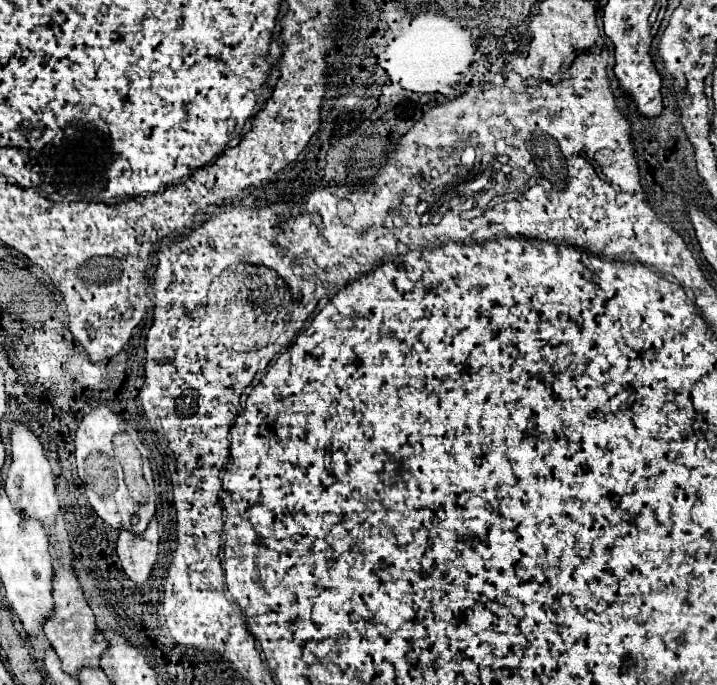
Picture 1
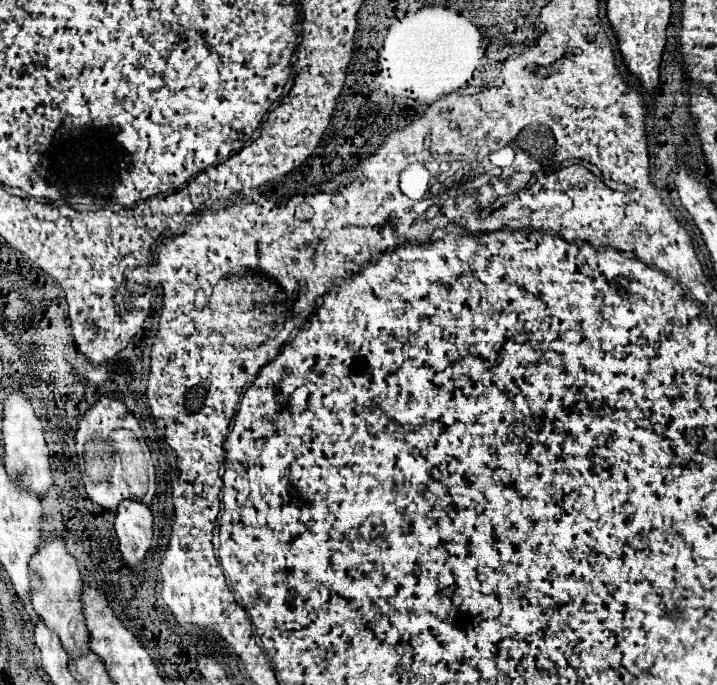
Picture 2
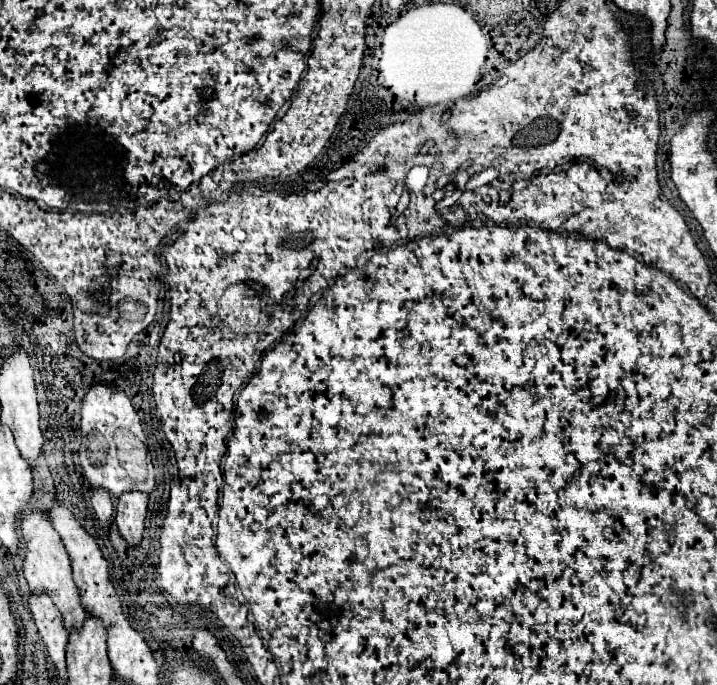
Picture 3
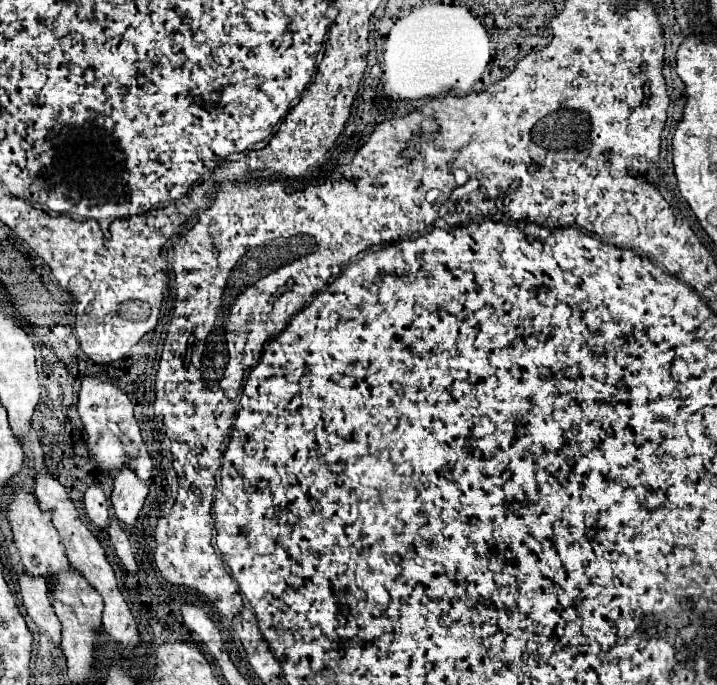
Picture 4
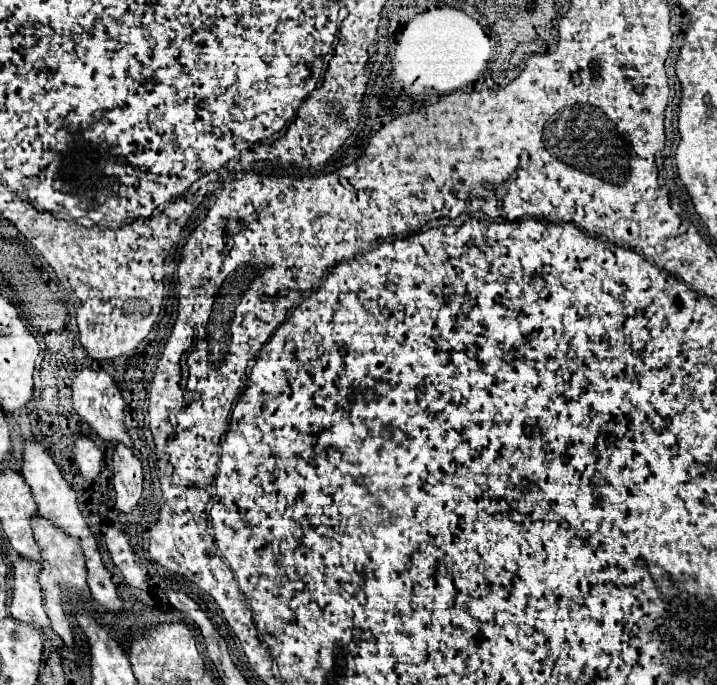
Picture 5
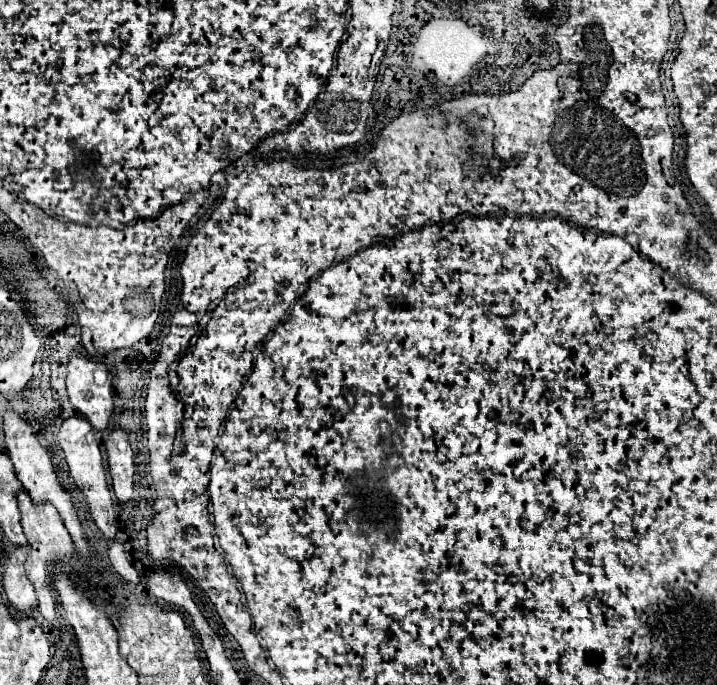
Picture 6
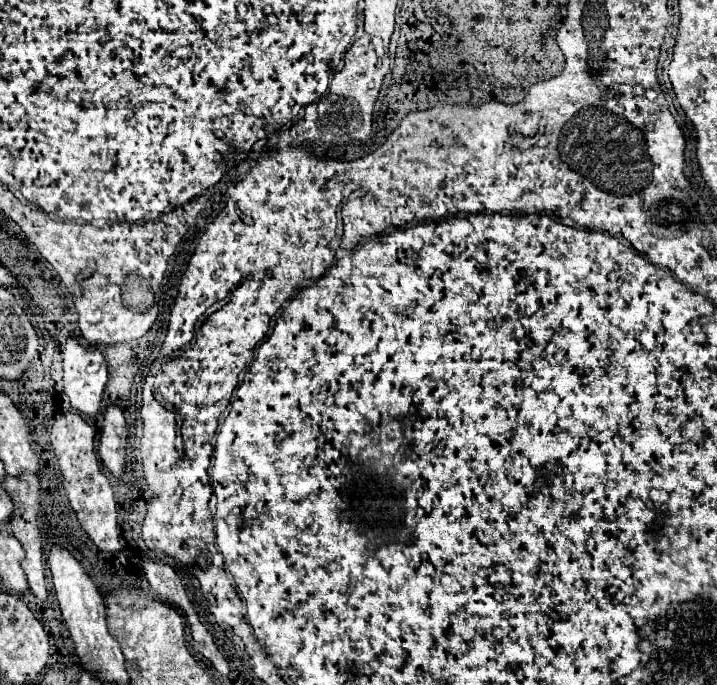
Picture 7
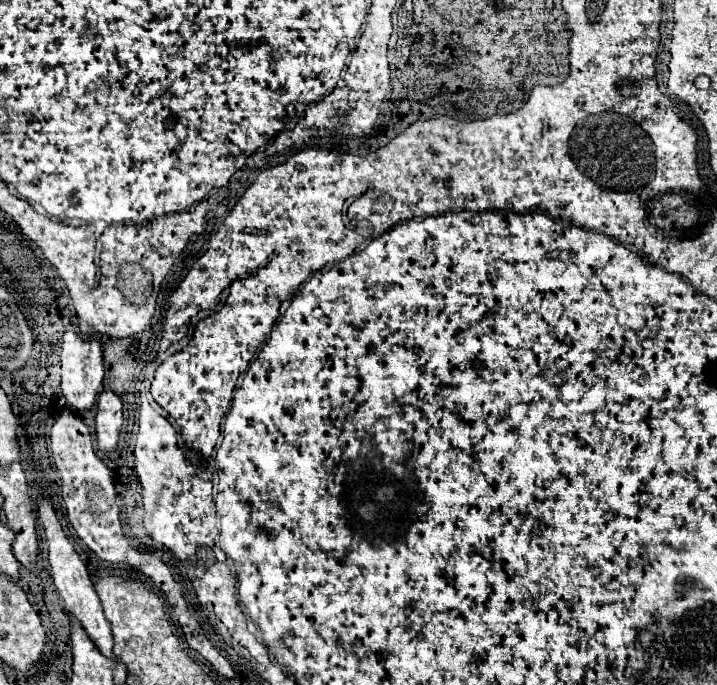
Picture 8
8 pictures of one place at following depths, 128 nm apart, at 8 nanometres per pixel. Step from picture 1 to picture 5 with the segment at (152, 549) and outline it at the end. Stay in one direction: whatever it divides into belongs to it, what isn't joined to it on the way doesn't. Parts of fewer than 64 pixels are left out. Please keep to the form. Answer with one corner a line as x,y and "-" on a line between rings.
124,444
114,446
112,474
114,474
112,484
114,484
114,490
116,490
114,508
118,508
120,512
130,512
140,500
144,476
142,476
140,460

